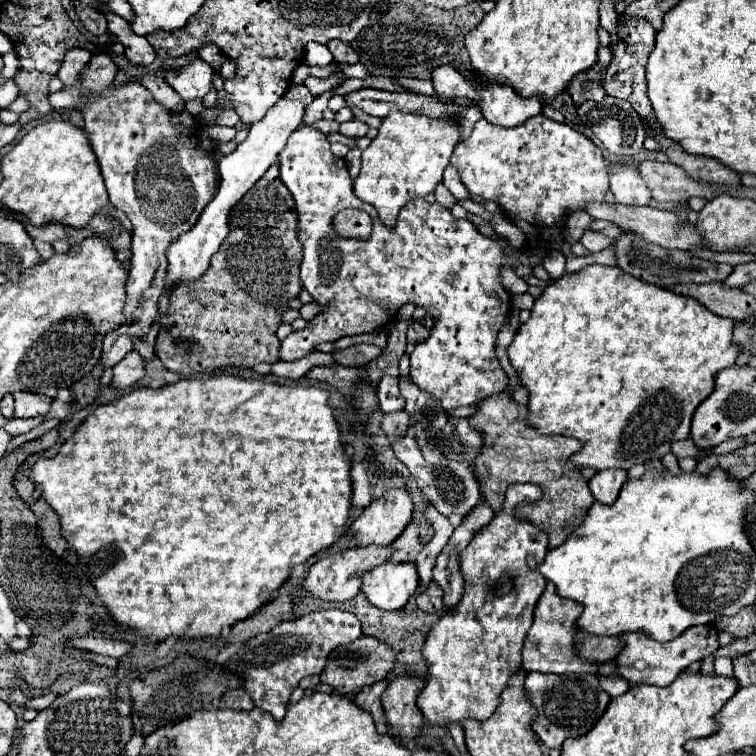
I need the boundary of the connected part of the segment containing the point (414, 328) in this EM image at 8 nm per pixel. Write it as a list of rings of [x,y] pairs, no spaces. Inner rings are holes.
[[[413,322],[413,324],[409,326],[409,330],[407,330],[407,340],[413,342],[413,344],[419,344],[419,342],[427,340],[429,334],[431,334],[431,328],[425,328],[423,324]]]

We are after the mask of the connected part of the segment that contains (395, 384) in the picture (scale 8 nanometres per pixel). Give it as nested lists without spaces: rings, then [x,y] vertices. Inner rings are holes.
[[[385,376],[377,386],[377,398],[383,412],[397,412],[403,410],[403,396],[399,392],[399,378]]]

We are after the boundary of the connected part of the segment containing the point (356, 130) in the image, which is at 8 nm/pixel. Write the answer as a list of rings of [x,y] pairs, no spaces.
[[[349,120],[349,122],[343,122],[343,124],[341,124],[341,128],[339,128],[339,132],[341,132],[343,136],[353,138],[353,140],[363,138],[363,136],[367,134],[367,130],[369,130],[369,126],[367,126],[365,122],[359,122],[359,120]]]

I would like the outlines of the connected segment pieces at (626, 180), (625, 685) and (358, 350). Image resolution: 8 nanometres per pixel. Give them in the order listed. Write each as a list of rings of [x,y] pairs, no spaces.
[[[619,166],[611,174],[611,192],[615,202],[631,204],[631,206],[649,206],[651,192],[639,174],[635,174],[633,166]]]
[[[603,676],[599,682],[601,682],[601,688],[603,688],[609,696],[613,696],[613,698],[615,698],[615,696],[621,696],[621,694],[625,694],[625,692],[629,690],[629,682],[623,680],[623,678],[619,678],[619,676],[615,676],[615,678],[609,678],[609,676],[605,678],[605,676]]]
[[[359,344],[359,346],[349,346],[345,350],[335,350],[333,358],[337,364],[345,366],[359,366],[359,364],[369,364],[381,354],[379,346],[369,346],[369,344]]]

